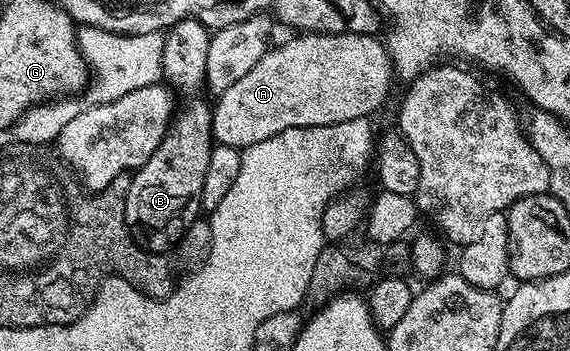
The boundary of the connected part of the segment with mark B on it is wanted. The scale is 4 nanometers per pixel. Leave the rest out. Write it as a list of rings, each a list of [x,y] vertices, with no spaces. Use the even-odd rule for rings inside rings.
[[[187,98],[181,102],[157,152],[153,152],[147,163],[130,175],[131,183],[127,186],[127,199],[124,202],[122,199],[121,213],[125,225],[140,243],[150,243],[154,247],[163,242],[170,247],[182,238],[185,224],[200,217],[201,188],[205,184],[213,145],[212,113],[212,107],[203,98]]]

